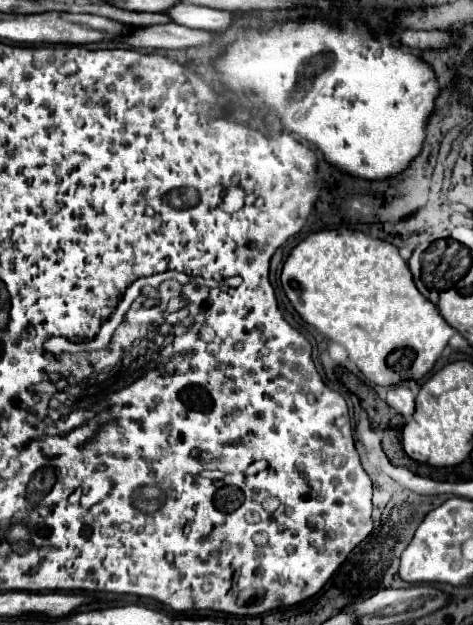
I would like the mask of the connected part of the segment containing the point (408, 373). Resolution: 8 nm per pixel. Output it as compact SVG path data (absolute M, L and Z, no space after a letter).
M338 228L310 234L290 252L280 280L302 320L342 344L360 372L378 386L426 376L456 332L418 292L398 248L358 230Z

